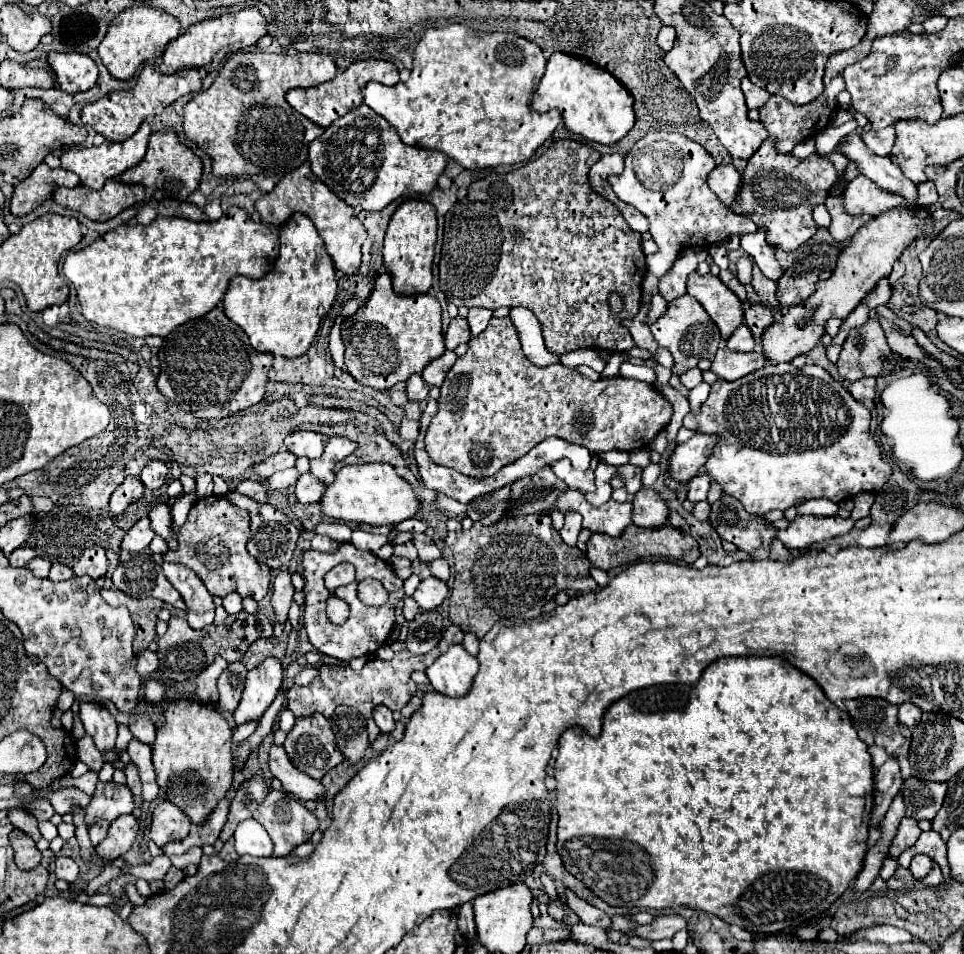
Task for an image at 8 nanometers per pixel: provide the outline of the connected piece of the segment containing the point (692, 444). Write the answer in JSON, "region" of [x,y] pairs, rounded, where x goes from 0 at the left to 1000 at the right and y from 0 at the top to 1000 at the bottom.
{"region":[[[721,454],[715,462],[702,466],[694,481],[694,498],[700,504],[715,504],[729,494],[729,485],[733,485],[733,477],[738,477],[738,469],[742,469],[740,456]]]}

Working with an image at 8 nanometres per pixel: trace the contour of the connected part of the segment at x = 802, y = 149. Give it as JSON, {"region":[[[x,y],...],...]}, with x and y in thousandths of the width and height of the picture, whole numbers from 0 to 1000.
{"region":[[[837,145],[831,148],[830,150],[828,150],[824,154],[822,161],[829,167],[835,167],[840,162],[844,161],[845,158],[846,155],[845,155],[844,145]]]}

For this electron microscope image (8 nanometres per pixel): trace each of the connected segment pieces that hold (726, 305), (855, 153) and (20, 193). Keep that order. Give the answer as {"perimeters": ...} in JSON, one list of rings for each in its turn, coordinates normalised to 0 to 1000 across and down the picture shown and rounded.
{"perimeters":[[[[719,286],[713,295],[713,307],[729,320],[733,330],[746,343],[750,357],[758,353],[762,343],[771,341],[771,320],[767,311],[758,307],[758,303],[750,301],[746,290],[740,290],[738,286],[725,290]]],[[[881,139],[879,150],[870,160],[877,160],[883,169],[889,171],[893,183],[908,190],[916,200],[924,200],[926,204],[937,204],[941,217],[949,217],[949,194],[933,179],[928,171],[924,171],[922,165],[912,165],[895,152],[893,144],[889,139]]],[[[43,171],[28,188],[20,190],[11,209],[11,223],[22,227],[32,223],[38,215],[49,211],[59,196],[80,196],[70,190],[80,190],[82,186],[67,177],[53,177],[49,171]]]]}

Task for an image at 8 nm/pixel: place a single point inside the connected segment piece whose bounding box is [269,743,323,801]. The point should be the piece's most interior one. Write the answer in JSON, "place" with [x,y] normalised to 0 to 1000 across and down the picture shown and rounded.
{"place":[313,824]}

